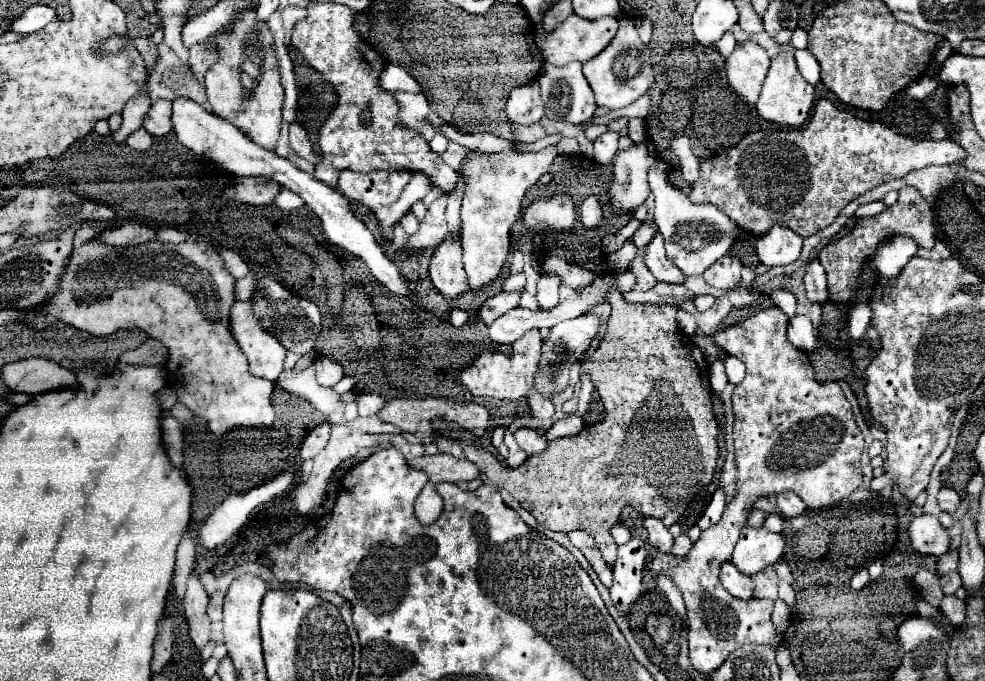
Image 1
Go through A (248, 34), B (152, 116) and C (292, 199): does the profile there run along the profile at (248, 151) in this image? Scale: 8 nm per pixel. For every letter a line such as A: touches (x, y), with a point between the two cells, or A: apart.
A: touches (242, 132)
B: touches (171, 116)
C: touches (295, 193)

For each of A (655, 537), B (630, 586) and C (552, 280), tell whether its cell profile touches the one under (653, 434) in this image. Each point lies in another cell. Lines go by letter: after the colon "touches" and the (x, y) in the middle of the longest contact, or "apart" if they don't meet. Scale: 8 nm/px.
A: touches (656, 517)
B: touches (616, 555)
C: apart

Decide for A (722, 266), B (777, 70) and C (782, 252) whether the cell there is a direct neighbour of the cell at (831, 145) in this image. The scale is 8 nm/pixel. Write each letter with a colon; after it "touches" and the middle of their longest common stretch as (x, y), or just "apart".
A: apart
B: touches (799, 125)
C: touches (780, 225)

